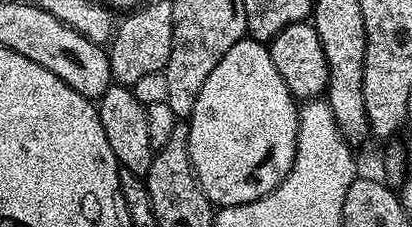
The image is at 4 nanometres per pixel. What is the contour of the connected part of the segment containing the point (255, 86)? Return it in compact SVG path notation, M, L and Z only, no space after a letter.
M246 38L235 42L235 46L231 46L231 50L227 50L227 54L223 54L219 66L215 66L215 70L211 70L211 74L207 74L207 82L203 82L203 90L199 90L199 98L195 98L193 112L187 117L189 126L189 160L193 164L193 174L197 178L197 184L203 190L203 194L210 204L218 209L223 209L231 206L243 206L247 202L255 202L259 198L271 194L271 190L275 190L279 186L279 182L283 182L283 178L287 178L287 174L295 162L298 111L298 101L287 90L283 78L279 78L279 70L275 70L275 62L271 62L268 47L262 41Z

